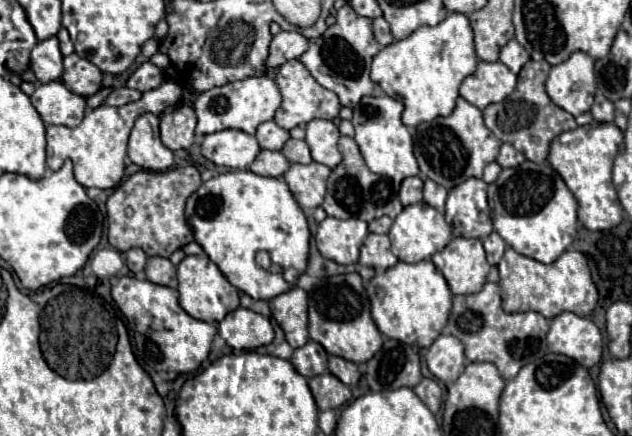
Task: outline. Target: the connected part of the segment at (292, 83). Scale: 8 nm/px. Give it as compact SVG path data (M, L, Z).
M293 59L293 61L287 61L279 67L279 73L275 77L279 89L281 89L281 95L283 95L283 103L281 107L277 109L275 113L275 123L283 129L293 129L297 125L303 125L311 119L335 119L339 115L339 109L341 109L341 103L337 99L335 93L323 89L313 77L311 73L303 67L303 63L299 59Z

